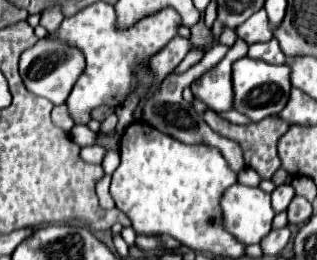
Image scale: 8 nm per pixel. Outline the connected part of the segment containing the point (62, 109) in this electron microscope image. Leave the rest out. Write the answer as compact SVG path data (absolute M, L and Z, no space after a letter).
M64 103L64 105L54 107L54 125L56 125L56 127L60 127L60 129L64 129L66 133L72 129L74 121L72 121L72 117L70 117L70 111L68 111L66 103Z

